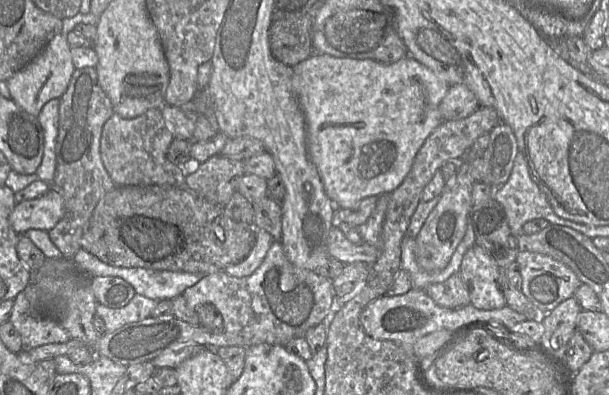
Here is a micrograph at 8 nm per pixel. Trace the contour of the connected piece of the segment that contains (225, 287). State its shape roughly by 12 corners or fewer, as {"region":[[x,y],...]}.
{"region":[[274,241],[248,277],[204,276],[183,297],[223,331],[285,346],[323,323],[332,281]]}

